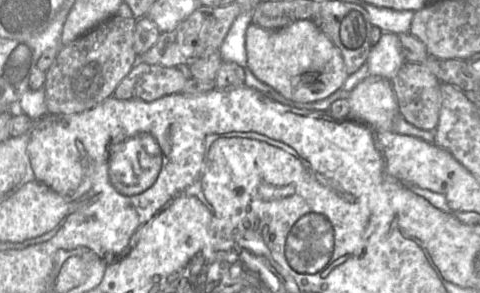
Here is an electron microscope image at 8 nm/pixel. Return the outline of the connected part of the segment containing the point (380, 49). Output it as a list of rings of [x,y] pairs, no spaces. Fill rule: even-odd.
[[[384,32],[368,56],[368,74],[391,81],[405,62],[398,34]]]

